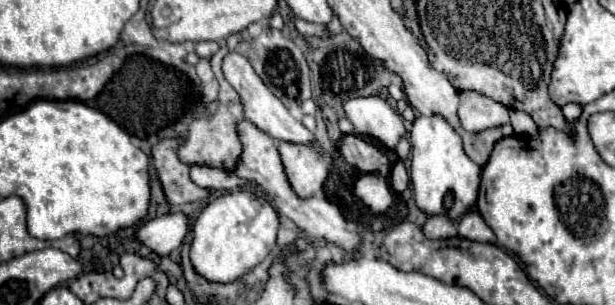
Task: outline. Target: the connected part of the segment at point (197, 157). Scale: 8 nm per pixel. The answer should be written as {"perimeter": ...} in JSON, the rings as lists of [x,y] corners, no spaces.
{"perimeter":[[[222,43],[220,51],[210,61],[212,71],[214,71],[214,75],[216,75],[216,79],[220,83],[218,109],[214,111],[214,115],[210,119],[196,119],[196,121],[192,121],[192,125],[188,129],[188,135],[186,135],[186,141],[182,143],[178,155],[180,155],[182,161],[186,161],[190,165],[208,165],[208,167],[220,167],[220,169],[232,171],[236,167],[236,161],[238,161],[240,153],[242,153],[242,143],[240,143],[240,137],[236,133],[236,123],[240,119],[244,119],[244,113],[242,113],[242,103],[240,103],[238,93],[222,77],[222,57],[226,53],[228,53],[228,47],[226,47],[226,43]]]}

